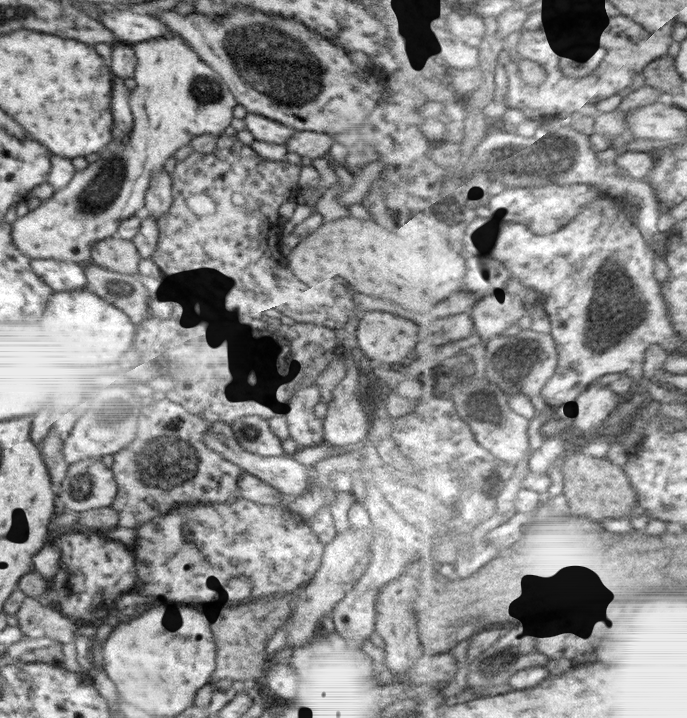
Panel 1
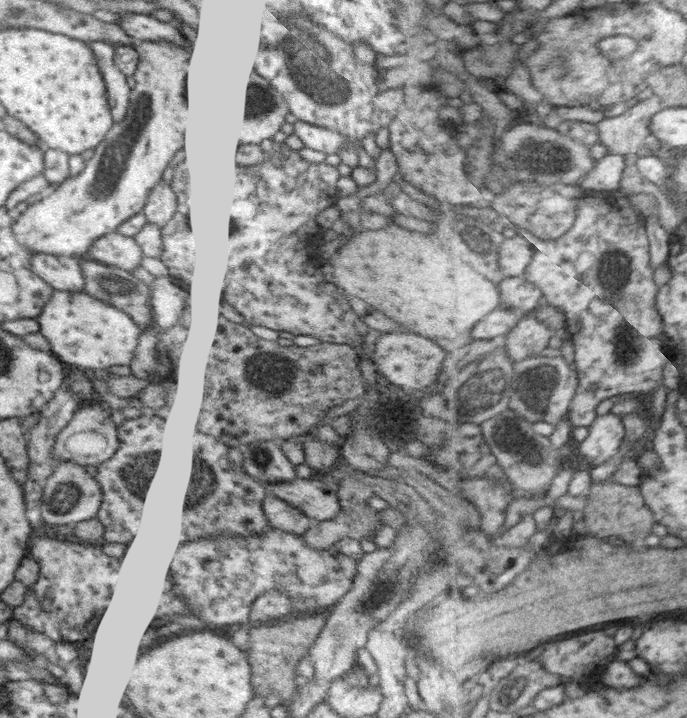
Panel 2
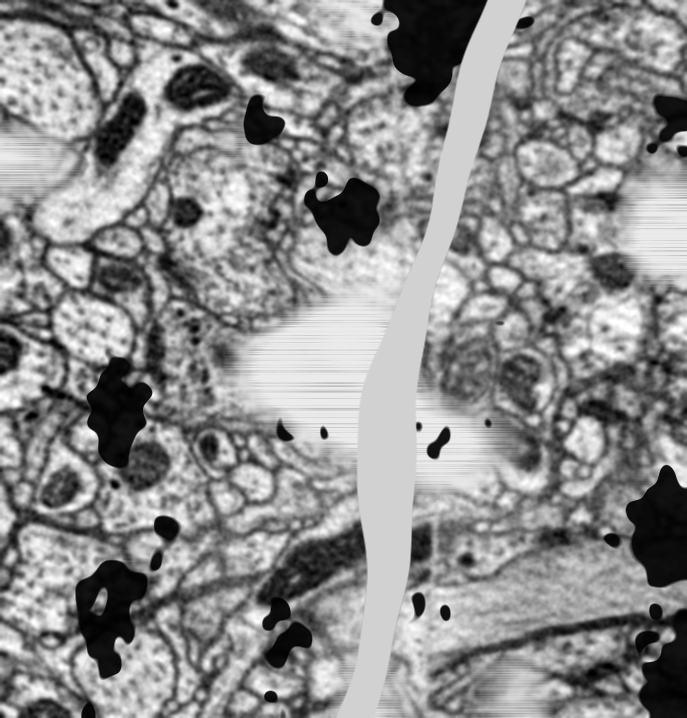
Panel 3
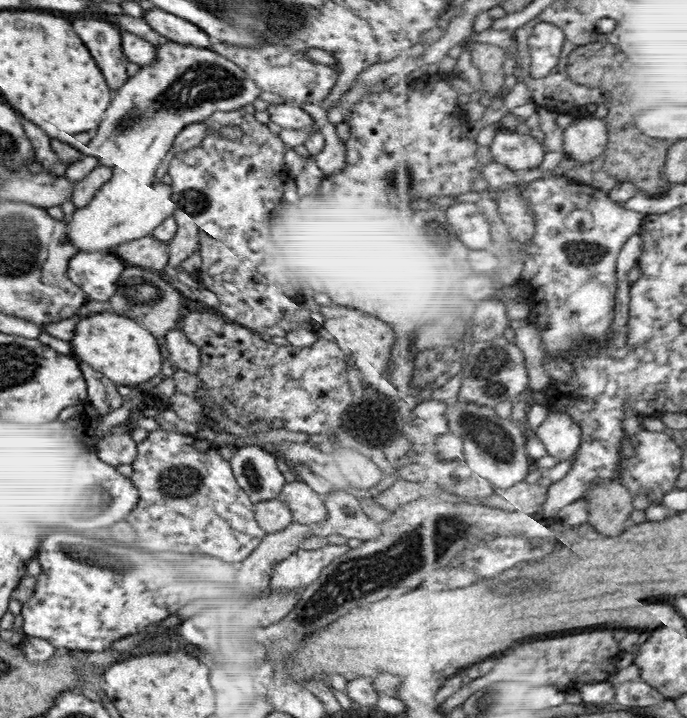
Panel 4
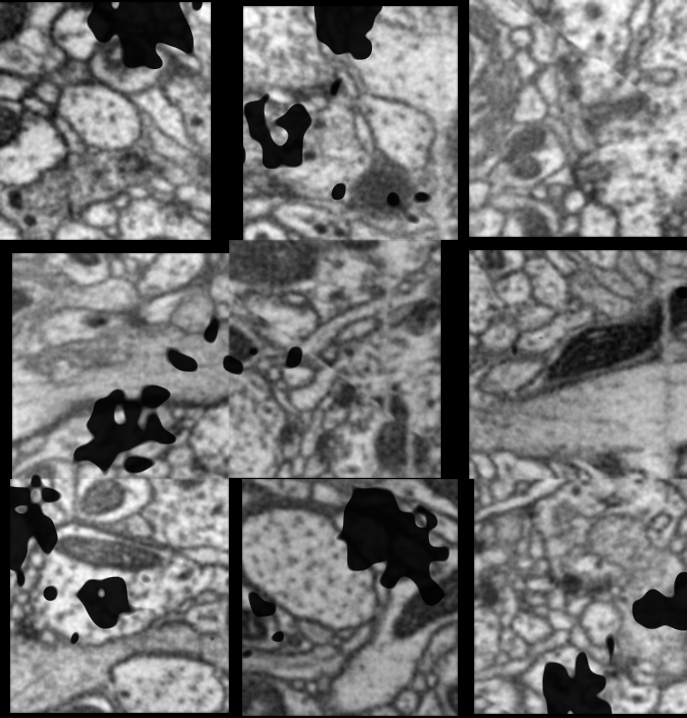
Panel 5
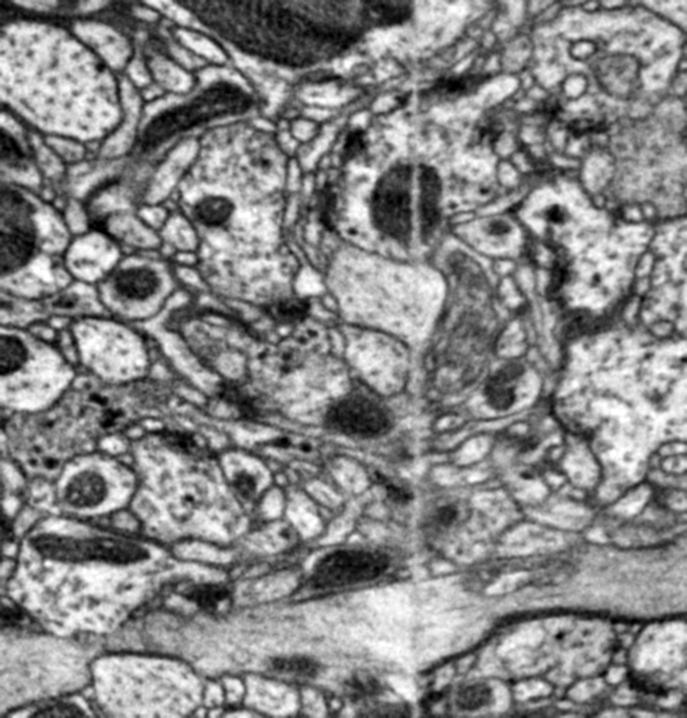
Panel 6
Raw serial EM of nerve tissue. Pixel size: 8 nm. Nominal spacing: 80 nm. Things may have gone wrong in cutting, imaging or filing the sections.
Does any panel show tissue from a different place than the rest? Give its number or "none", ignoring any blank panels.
none

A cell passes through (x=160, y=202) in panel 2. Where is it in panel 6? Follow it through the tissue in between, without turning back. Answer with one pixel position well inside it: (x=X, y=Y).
(x=177, y=231)

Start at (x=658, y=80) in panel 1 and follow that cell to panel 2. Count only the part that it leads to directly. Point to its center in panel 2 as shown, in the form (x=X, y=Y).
(x=672, y=83)

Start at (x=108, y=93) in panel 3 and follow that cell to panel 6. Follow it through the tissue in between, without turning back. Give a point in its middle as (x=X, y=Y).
(x=112, y=46)

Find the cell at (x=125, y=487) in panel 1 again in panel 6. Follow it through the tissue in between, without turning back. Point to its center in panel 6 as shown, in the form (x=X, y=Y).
(x=181, y=493)

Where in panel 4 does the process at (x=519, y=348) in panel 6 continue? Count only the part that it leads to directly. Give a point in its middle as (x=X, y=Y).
(x=491, y=317)

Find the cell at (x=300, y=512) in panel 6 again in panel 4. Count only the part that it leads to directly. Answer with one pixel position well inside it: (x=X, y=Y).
(x=306, y=507)

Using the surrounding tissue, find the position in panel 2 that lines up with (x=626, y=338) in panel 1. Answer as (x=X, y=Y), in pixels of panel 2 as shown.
(x=645, y=360)

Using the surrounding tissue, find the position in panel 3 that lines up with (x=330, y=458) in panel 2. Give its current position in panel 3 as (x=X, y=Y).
(x=269, y=438)

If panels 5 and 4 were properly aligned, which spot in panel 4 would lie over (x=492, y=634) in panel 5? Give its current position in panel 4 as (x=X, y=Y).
(x=476, y=160)

